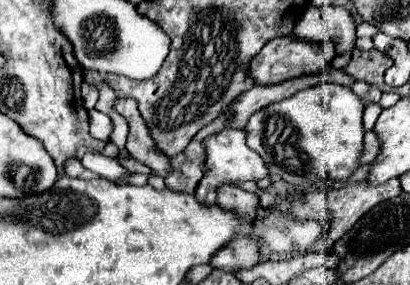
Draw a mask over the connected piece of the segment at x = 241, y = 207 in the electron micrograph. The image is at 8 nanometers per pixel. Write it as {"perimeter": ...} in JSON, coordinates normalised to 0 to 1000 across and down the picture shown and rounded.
{"perimeter":[[[541,649],[532,656],[532,684],[537,684],[537,726],[546,733],[571,733],[585,754],[600,747],[605,761],[624,747],[620,733],[629,726],[629,691],[610,670],[595,670],[576,649]]]}

